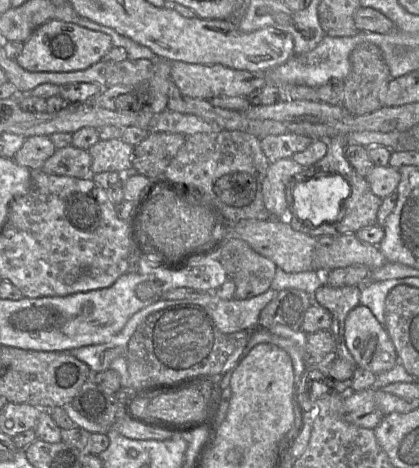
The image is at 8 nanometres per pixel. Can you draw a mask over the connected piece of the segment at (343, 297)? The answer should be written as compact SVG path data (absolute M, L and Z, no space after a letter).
M321 285L313 295L314 303L326 308L332 315L329 331L335 338L335 354L341 356L353 367L358 365L349 351L344 337L344 324L348 313L360 304L361 286L331 287Z

